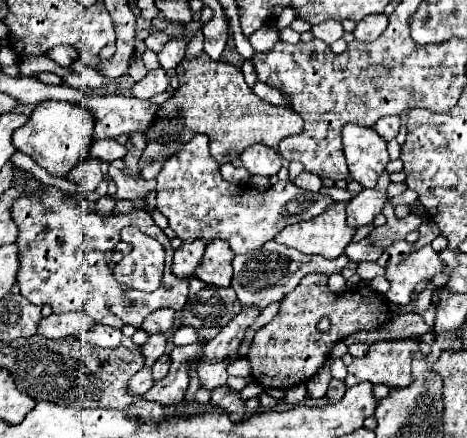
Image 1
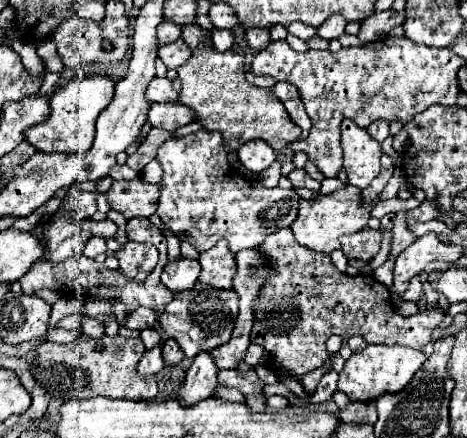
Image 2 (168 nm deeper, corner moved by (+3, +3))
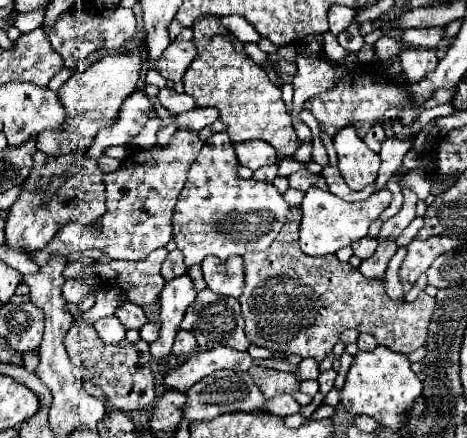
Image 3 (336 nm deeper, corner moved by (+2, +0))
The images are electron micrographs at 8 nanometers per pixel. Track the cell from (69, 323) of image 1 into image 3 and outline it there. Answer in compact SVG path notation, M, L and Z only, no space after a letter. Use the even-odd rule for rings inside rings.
M115 315L99 319L95 323L95 329L105 343L119 343L125 339L125 333L127 333L127 329L121 325L121 321Z

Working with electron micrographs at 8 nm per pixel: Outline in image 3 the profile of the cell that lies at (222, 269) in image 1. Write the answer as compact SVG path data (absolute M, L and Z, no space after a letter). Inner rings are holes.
M235 255L235 257L229 257L227 261L207 257L201 263L201 271L203 271L203 279L207 281L207 287L211 291L227 295L227 297L235 297L235 299L241 295L243 281L245 281L241 257Z

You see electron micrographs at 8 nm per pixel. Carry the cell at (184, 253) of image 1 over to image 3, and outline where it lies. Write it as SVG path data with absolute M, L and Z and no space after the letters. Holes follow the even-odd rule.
M181 275L165 283L161 291L161 329L159 339L151 343L153 357L165 357L171 353L171 345L175 341L177 331L181 329L181 319L187 307L195 301L197 289L189 275Z

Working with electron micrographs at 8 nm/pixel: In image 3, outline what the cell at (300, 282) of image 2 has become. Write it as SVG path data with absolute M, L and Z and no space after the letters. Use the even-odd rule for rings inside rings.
M291 207L289 223L285 223L271 247L243 255L245 289L239 303L247 339L271 351L297 353L303 359L313 357L315 361L323 361L325 355L331 353L345 329L369 333L379 345L405 355L423 347L435 299L423 291L413 303L393 301L385 293L381 279L367 279L349 263L341 263L335 255L305 255L301 247L297 247L299 223L301 209Z

